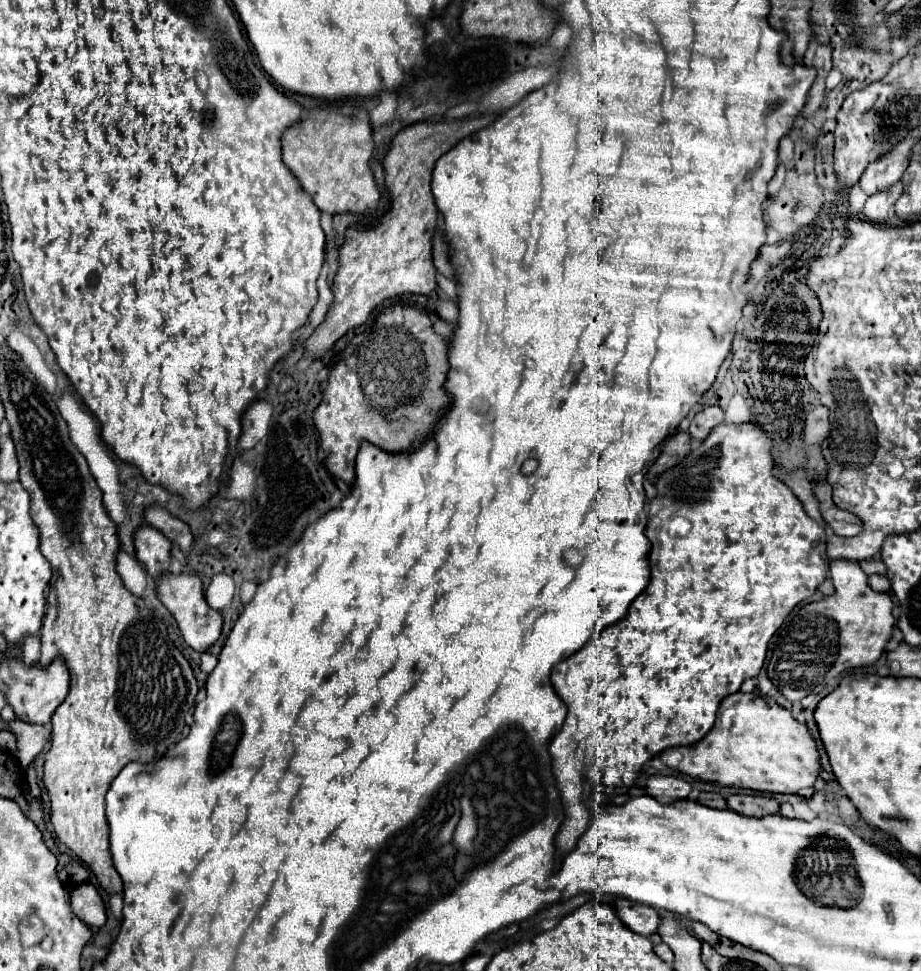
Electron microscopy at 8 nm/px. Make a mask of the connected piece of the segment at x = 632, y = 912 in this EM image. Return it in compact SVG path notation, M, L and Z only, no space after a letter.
M616 899L614 907L620 921L634 933L644 937L650 937L652 933L656 933L660 925L660 913L656 909L648 905L638 905L638 901L630 901L630 899Z

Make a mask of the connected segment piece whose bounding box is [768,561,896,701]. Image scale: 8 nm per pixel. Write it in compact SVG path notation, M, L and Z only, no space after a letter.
M832 561L830 563L830 575L832 583L836 587L834 595L808 603L800 607L774 635L772 647L770 647L770 661L768 661L768 677L774 683L774 687L788 699L788 701L800 701L806 695L812 693L814 687L830 687L838 685L838 679L844 671L860 667L860 665L872 665L880 659L896 619L892 617L892 599L888 593L876 593L866 583L866 573L860 569L858 563L850 561Z

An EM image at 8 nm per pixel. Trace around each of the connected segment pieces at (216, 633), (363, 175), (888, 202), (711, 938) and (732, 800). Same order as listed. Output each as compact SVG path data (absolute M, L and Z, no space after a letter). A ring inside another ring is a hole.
M162 573L158 577L156 597L172 613L172 617L176 619L176 623L180 627L180 633L182 633L184 641L194 651L206 651L206 649L210 649L212 643L220 637L220 631L222 631L222 615L218 611L210 609L210 605L206 605L200 577L190 575L190 573L180 573L180 575Z
M318 105L312 107L296 125L282 133L282 161L298 177L306 193L320 211L370 213L376 209L380 191L368 167L374 151L372 127L366 109L358 105Z
M896 181L894 185L890 185L886 191L880 191L872 197L868 197L866 205L864 205L864 213L872 223L880 223L886 225L888 217L892 213L894 203L898 201L898 197L902 195L902 181Z
M692 923L692 933L696 935L696 937L700 937L702 941L706 941L706 943L710 943L712 947L716 947L718 945L718 935L714 935L706 925L702 925L702 923Z
M730 795L726 803L728 803L728 809L746 817L766 817L766 815L778 813L780 809L776 799L764 797L764 795Z

